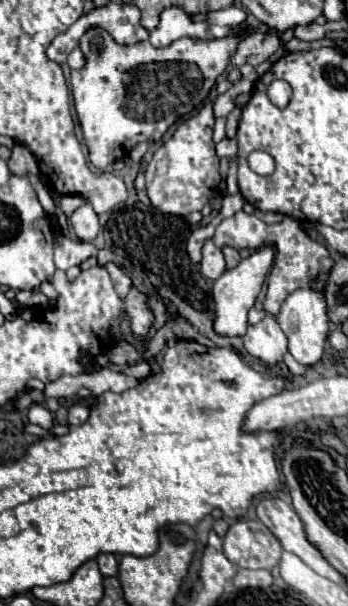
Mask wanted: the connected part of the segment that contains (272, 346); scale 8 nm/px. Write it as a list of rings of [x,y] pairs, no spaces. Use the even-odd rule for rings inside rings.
[[[266,314],[264,320],[248,326],[248,332],[244,334],[244,348],[254,358],[272,366],[284,360],[284,354],[288,352],[288,340],[280,330],[278,320],[272,314]]]

